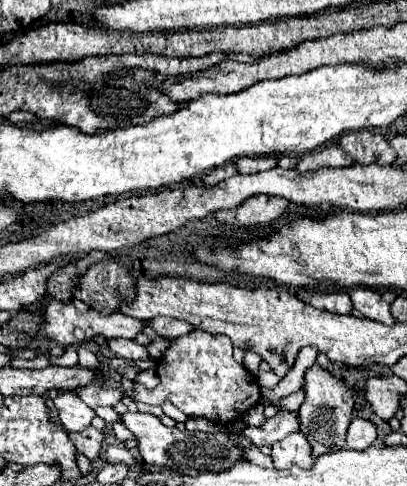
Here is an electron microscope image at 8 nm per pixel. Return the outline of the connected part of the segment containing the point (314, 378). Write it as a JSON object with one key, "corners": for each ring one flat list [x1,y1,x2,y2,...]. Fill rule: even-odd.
{"corners":[[312,365,306,369,304,403,298,409,298,419,300,419,300,431,310,441,314,455,322,455,322,451,336,451,340,441,342,441,342,447,346,447,346,429,352,421,352,411,354,411,354,395,352,395,352,389,346,387,342,379,334,377,330,371,322,369,320,365],[320,439,336,439,336,445,326,447,320,443]]}

